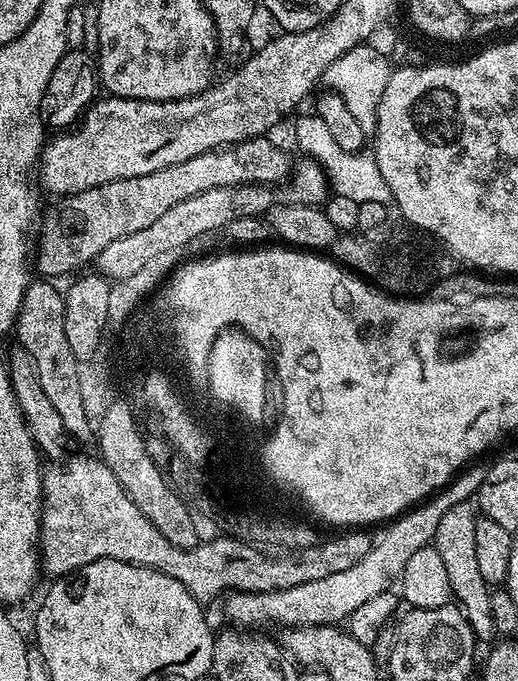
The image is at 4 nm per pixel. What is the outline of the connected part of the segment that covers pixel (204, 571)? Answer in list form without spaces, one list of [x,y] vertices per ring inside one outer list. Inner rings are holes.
[[[76,456],[73,460],[65,459],[63,462],[52,466],[49,472],[43,473],[44,494],[40,510],[40,562],[45,573],[49,577],[59,578],[76,572],[82,566],[99,560],[117,560],[118,562],[130,562],[134,566],[153,568],[186,586],[186,590],[195,600],[207,602],[217,596],[223,597],[230,592],[277,592],[278,590],[290,590],[290,586],[302,586],[302,582],[315,582],[318,578],[326,578],[330,574],[338,574],[341,570],[350,570],[357,562],[362,562],[366,554],[372,549],[373,533],[368,530],[344,530],[339,534],[332,534],[329,540],[316,542],[305,548],[288,547],[282,554],[262,554],[254,550],[254,546],[246,545],[245,542],[233,540],[231,536],[220,534],[217,540],[198,542],[192,548],[179,548],[174,546],[134,506],[134,502],[122,490],[118,478],[106,466],[103,460],[92,456]]]

